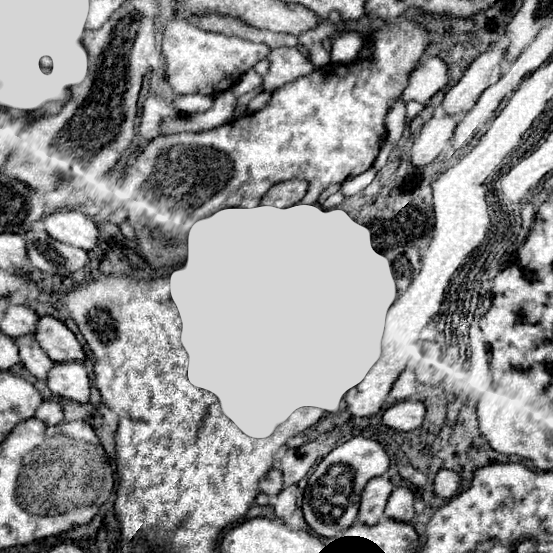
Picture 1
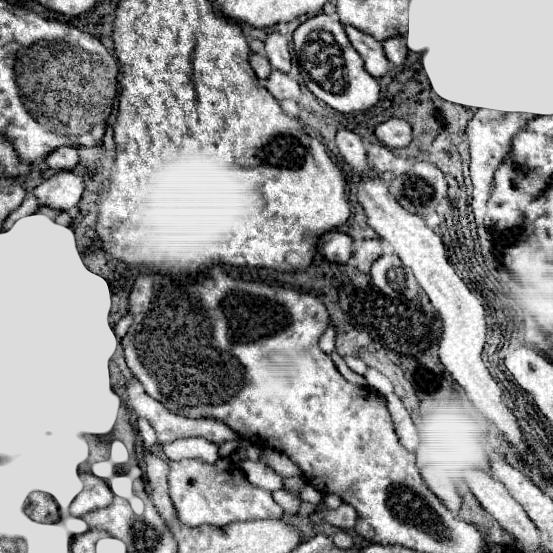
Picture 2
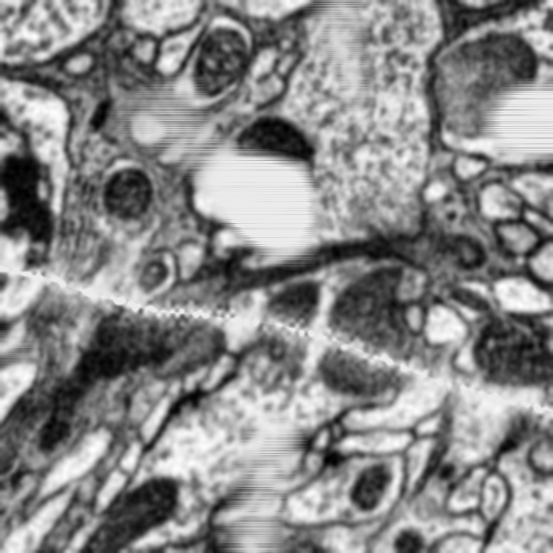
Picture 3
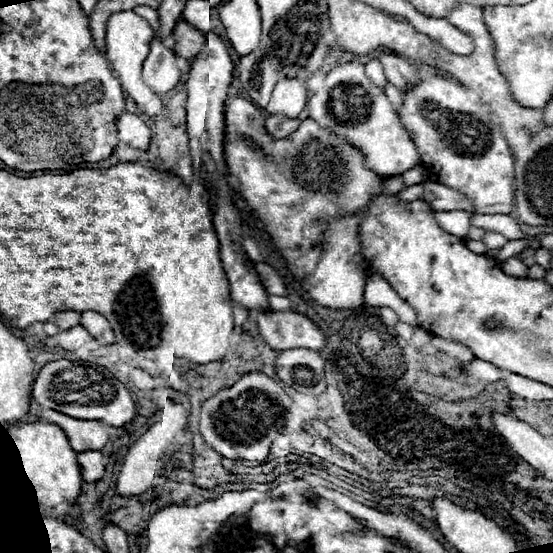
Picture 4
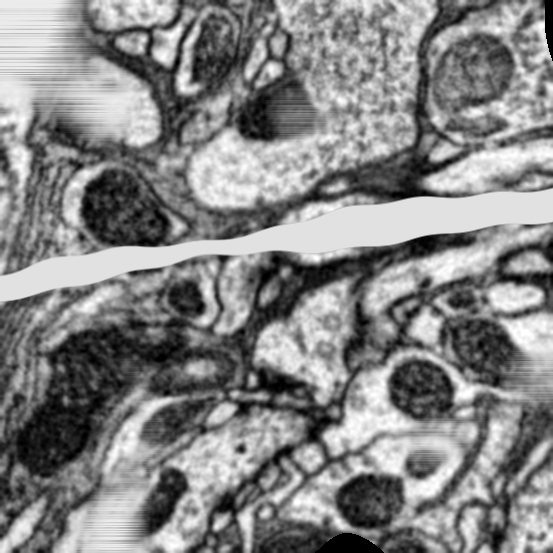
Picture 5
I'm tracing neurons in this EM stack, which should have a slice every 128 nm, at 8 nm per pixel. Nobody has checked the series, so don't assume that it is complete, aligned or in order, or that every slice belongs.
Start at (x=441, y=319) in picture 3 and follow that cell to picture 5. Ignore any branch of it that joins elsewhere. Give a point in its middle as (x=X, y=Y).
(x=426, y=327)

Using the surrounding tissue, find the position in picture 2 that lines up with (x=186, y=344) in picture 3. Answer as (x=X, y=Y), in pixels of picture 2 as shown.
(x=373, y=343)

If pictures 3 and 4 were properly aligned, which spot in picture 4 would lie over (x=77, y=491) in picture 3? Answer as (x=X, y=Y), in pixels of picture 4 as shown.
(x=532, y=416)

